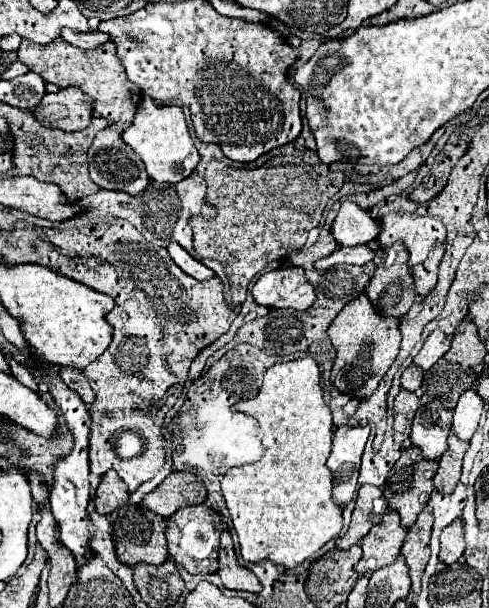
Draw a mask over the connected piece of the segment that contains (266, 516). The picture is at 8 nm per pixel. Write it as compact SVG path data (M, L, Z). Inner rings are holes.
M313 357L275 363L265 371L257 397L239 401L233 411L259 421L263 455L259 461L227 469L221 491L239 535L241 557L251 563L263 559L285 569L301 565L343 529L341 507L333 501L333 475L325 461L331 453L333 421L323 399L321 373Z

